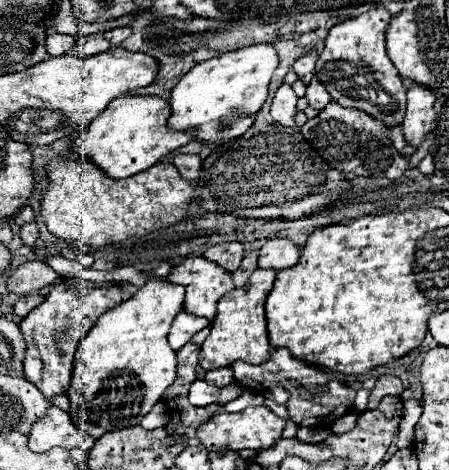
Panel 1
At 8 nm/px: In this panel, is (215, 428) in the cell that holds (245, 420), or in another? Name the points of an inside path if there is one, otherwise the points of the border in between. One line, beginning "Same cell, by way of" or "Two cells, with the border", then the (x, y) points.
Same cell, by way of (230, 424)

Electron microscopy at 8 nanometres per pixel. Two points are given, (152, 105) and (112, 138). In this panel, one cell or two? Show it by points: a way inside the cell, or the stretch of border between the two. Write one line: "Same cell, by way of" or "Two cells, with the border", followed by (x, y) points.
Same cell, by way of (132, 119)

